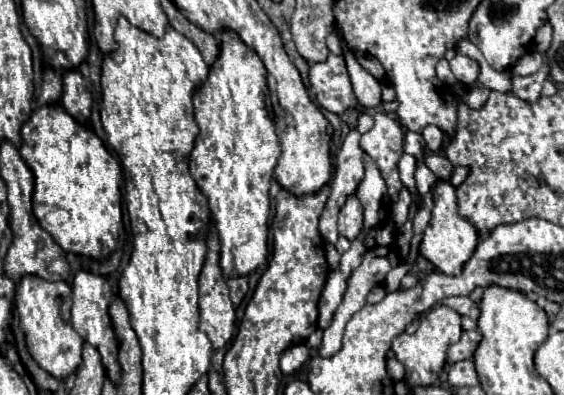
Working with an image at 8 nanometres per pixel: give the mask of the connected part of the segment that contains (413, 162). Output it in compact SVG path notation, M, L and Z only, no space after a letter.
M402 154L400 162L398 162L398 170L400 170L400 178L402 178L404 186L408 186L412 190L412 194L416 192L416 182L414 182L416 166L418 166L418 158L414 158L410 154Z

